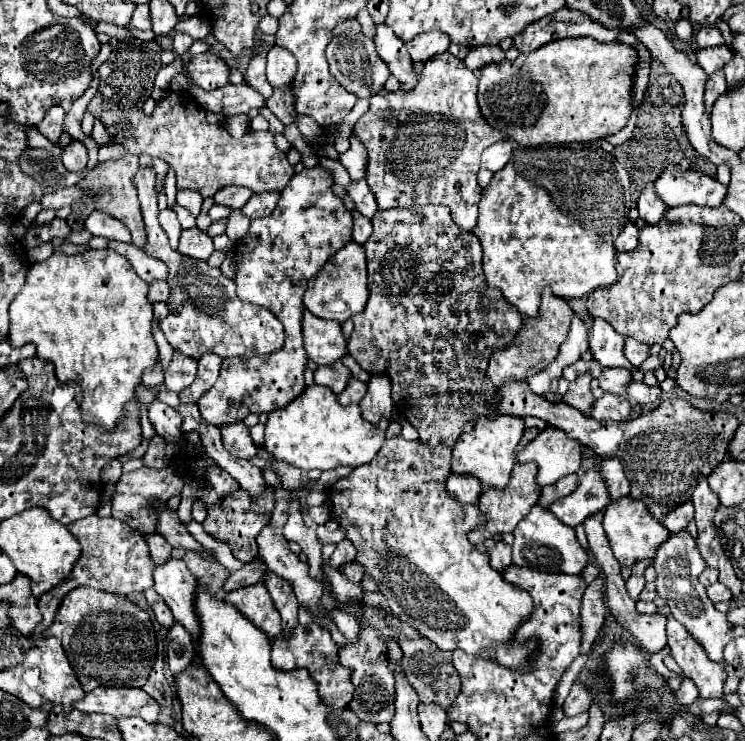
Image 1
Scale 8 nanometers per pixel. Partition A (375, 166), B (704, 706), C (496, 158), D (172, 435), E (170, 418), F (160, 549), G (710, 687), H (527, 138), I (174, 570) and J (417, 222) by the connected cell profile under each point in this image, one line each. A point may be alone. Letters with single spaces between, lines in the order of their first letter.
A
B
C
D E
F
G
H
I
J

